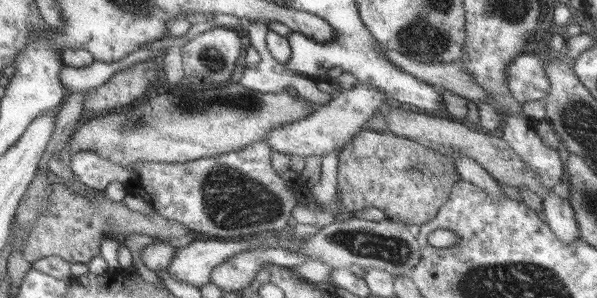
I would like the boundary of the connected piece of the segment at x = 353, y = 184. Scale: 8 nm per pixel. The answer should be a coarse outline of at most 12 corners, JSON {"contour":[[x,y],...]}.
{"contour":[[363,130],[339,156],[349,211],[404,225],[438,215],[462,177],[449,157]]}

